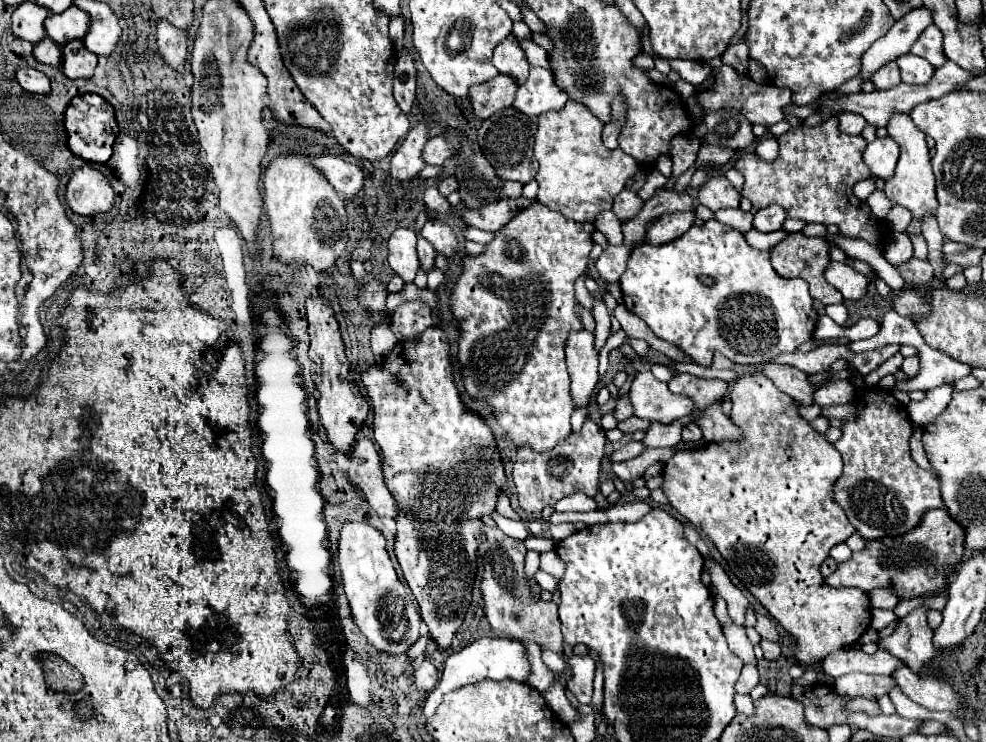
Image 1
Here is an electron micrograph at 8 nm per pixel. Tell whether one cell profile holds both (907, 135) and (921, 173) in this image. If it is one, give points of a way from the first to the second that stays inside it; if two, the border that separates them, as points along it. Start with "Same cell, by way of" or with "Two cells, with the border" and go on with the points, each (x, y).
Same cell, by way of (915, 154)

